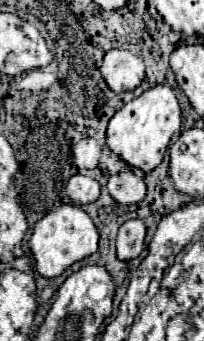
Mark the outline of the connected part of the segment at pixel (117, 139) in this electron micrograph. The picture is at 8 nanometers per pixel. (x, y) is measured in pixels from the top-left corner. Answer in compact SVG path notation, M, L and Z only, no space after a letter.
M156 85L144 91L140 97L126 103L108 123L108 137L106 145L114 155L124 159L128 165L142 169L144 173L154 171L160 163L164 153L168 151L168 143L174 133L182 127L182 111L176 99L176 93L170 85Z

